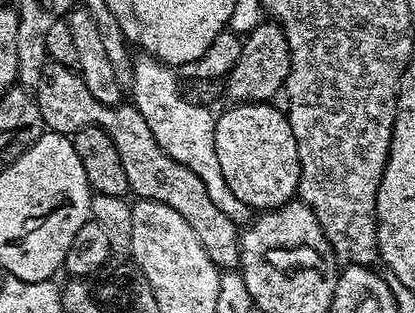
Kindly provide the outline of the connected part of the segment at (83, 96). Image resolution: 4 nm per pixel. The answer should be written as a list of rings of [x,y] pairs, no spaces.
[[[51,61],[46,62],[43,68],[43,76],[35,88],[35,97],[45,125],[52,133],[73,136],[85,127],[105,130],[110,140],[114,142],[132,195],[135,194],[133,196],[142,201],[165,203],[174,208],[199,237],[208,259],[218,269],[236,269],[240,265],[239,227],[212,203],[207,188],[199,176],[189,168],[171,160],[171,156],[167,156],[167,152],[159,148],[155,136],[151,136],[151,128],[147,128],[147,120],[143,120],[136,106],[99,104],[99,100],[95,100],[91,92],[87,92],[87,84],[83,84],[80,74],[68,66]]]

